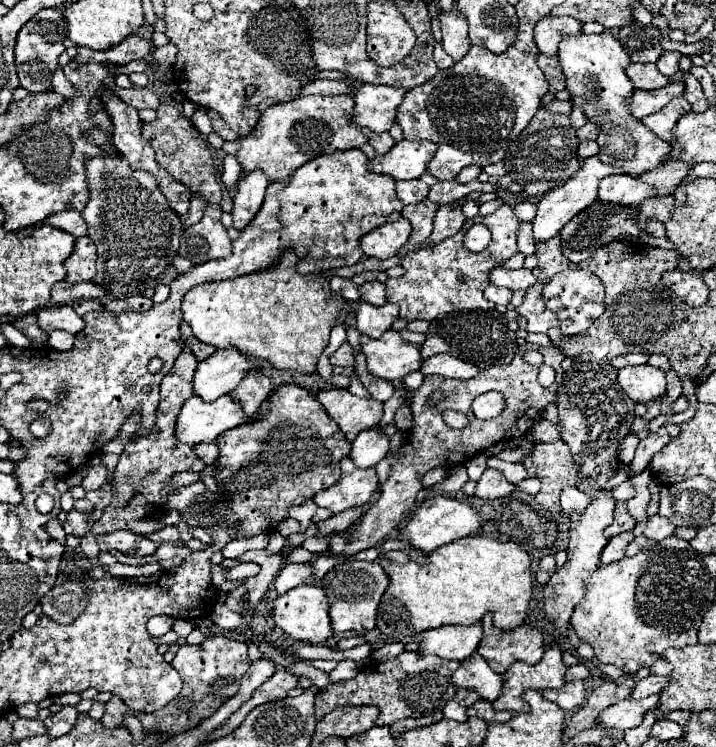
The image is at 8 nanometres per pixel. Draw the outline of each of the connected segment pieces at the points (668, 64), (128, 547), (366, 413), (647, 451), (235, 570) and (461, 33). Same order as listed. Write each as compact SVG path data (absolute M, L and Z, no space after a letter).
M664 51L664 53L660 55L660 59L656 61L656 65L658 65L658 69L660 69L662 75L672 77L672 75L678 73L678 63L680 63L680 59L682 59L682 53L678 53L678 51Z
M114 531L114 533L108 533L108 535L97 536L97 542L99 545L100 553L102 551L108 551L108 547L116 547L118 551L136 551L136 545L142 538L147 538L145 535L136 535L132 531Z
M326 389L318 393L318 401L326 413L338 423L348 441L360 431L374 429L382 417L382 403L374 399L360 399L346 389Z
M660 427L656 433L650 433L646 439L642 439L642 441L638 443L638 449L636 449L636 457L634 457L634 461L630 463L628 477L634 477L634 475L642 473L642 471L648 467L652 455L658 453L668 441L670 441L670 435L668 435L666 427Z
M244 562L230 569L228 579L230 579L230 581L245 580L249 577L258 575L258 573L260 573L260 565L256 565L254 562Z
M444 11L440 13L440 27L442 27L442 47L454 59L460 61L468 49L468 23L460 11Z

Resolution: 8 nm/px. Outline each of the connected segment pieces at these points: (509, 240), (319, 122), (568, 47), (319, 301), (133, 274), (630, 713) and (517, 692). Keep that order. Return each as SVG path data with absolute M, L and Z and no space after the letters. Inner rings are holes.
M424 199L416 205L404 205L402 217L412 223L412 233L410 233L410 239L404 245L404 249L400 247L400 251L398 251L398 257L402 259L400 265L404 267L404 275L386 281L388 301L400 305L400 309L402 309L400 317L406 319L406 321L414 321L414 319L432 321L440 313L450 313L450 311L478 309L488 311L495 309L495 304L490 303L488 299L484 299L483 293L484 289L490 285L488 271L496 263L502 263L502 261L510 259L518 251L516 249L518 219L516 219L512 207L502 205L488 217L476 215L472 219L466 219L462 229L454 237L448 237L448 239L444 239L436 245L428 245L426 233L430 233L432 227L434 227L436 211L438 211L438 203L434 203L430 199ZM474 223L484 223L492 231L490 245L480 253L470 253L462 245L462 239L464 239L466 231Z
M312 95L298 97L284 105L268 107L252 135L224 143L222 149L234 155L246 173L260 169L270 181L286 181L300 165L312 161L318 155L362 147L364 143L368 143L368 137L362 133L360 125L354 123L352 95Z
M578 33L566 37L566 41L560 43L558 61L566 75L566 87L572 93L572 103L578 105L586 119L600 129L596 137L596 143L600 145L600 161L608 165L622 165L632 177L658 167L668 155L670 143L658 139L640 119L632 117L630 99L634 93L634 85L626 75L630 55L622 49L618 39L608 33Z
M284 253L280 265L274 265L264 273L252 273L230 281L216 281L192 287L182 299L184 321L192 327L194 335L206 345L212 345L216 349L236 347L250 357L262 357L270 361L276 369L290 369L314 375L318 359L328 345L332 327L344 323L348 315L348 303L344 297L330 289L330 281L326 277L300 275L296 271L296 261L298 259L294 257L294 253Z
M114 153L112 157L92 157L86 161L86 183L90 201L82 217L98 245L96 275L92 281L104 287L114 299L140 295L158 283L170 285L172 277L178 275L172 261L178 255L178 241L184 227L180 215L160 193L156 179L150 173L132 169L120 153ZM166 269L172 277L160 277Z
M652 695L652 697L646 697L646 699L624 699L608 709L604 709L600 715L598 715L598 725L600 727L606 727L606 729L622 729L622 731L628 731L628 729L634 729L642 723L644 719L644 713L652 707L658 705L658 695Z
M548 649L540 663L526 665L516 661L508 673L504 673L504 687L502 695L496 699L494 709L510 709L514 713L528 713L526 703L520 699L522 691L526 689L560 689L564 687L564 673L566 665L558 649Z

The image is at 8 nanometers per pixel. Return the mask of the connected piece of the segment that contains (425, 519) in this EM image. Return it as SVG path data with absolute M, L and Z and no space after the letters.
M436 495L432 499L426 499L410 517L408 525L402 529L402 537L416 549L422 553L432 553L442 545L448 545L456 539L468 537L472 533L476 533L480 527L480 517L476 513L476 509L472 509L468 503L450 499L450 497L442 497Z

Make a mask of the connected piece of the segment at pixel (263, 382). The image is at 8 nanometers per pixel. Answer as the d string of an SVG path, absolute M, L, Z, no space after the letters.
M248 371L248 375L240 381L240 385L228 391L228 395L242 405L248 417L252 417L260 409L262 401L268 399L270 389L272 389L272 383L266 375L262 375L260 371Z

